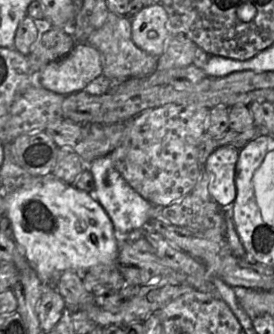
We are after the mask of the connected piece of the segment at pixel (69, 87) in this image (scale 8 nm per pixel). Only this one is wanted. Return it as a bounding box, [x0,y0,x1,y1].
[40,43,103,95]

